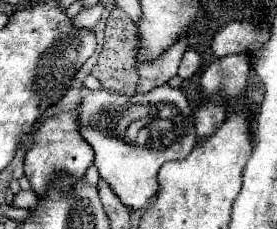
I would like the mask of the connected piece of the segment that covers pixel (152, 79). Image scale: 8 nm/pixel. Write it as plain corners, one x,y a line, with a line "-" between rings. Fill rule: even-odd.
187,36
179,38
159,60
139,64
139,84
137,84
135,94
151,92
153,88
163,86
173,76
177,76
177,68
185,50
187,50

